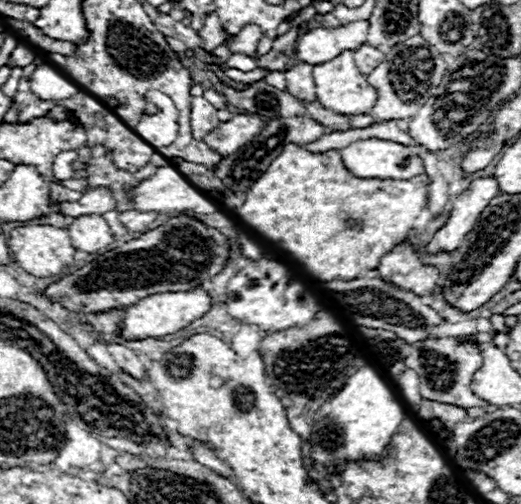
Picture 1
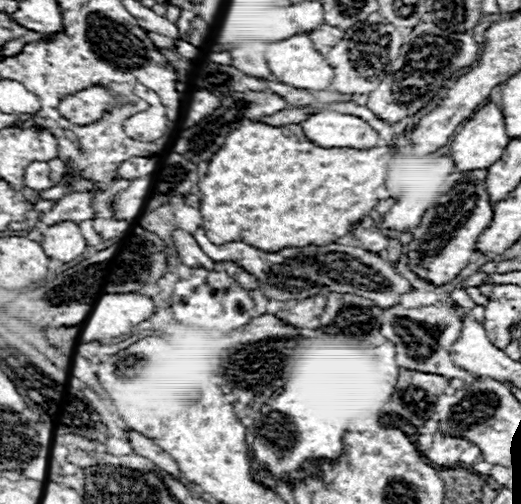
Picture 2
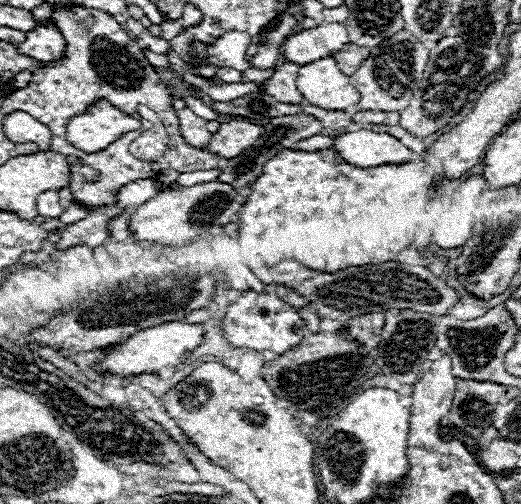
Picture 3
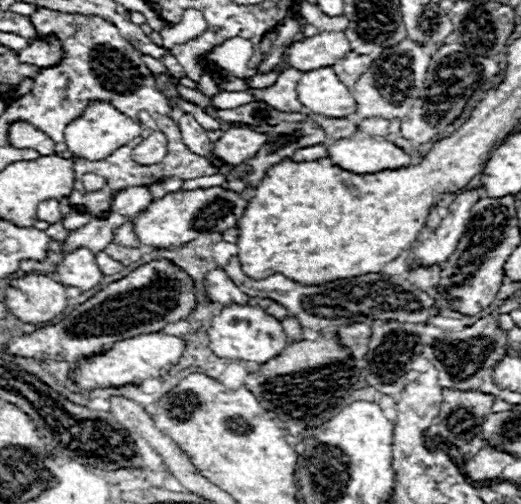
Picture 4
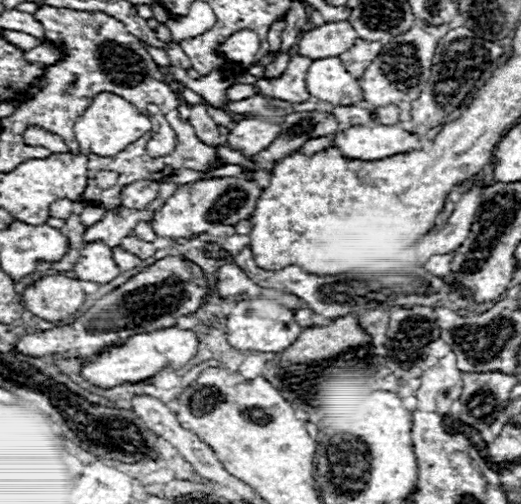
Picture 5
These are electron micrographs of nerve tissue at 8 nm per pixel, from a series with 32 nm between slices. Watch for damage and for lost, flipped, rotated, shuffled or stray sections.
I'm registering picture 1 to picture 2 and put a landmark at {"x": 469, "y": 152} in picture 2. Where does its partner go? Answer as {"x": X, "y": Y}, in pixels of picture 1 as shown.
{"x": 511, "y": 177}

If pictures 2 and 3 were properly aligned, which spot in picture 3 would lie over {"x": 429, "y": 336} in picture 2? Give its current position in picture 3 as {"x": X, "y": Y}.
{"x": 482, "y": 346}

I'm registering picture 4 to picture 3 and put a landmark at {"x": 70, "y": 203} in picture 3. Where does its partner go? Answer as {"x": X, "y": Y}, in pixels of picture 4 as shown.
{"x": 70, "y": 209}

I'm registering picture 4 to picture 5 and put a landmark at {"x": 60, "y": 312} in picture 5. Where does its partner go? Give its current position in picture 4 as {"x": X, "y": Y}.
{"x": 44, "y": 315}

